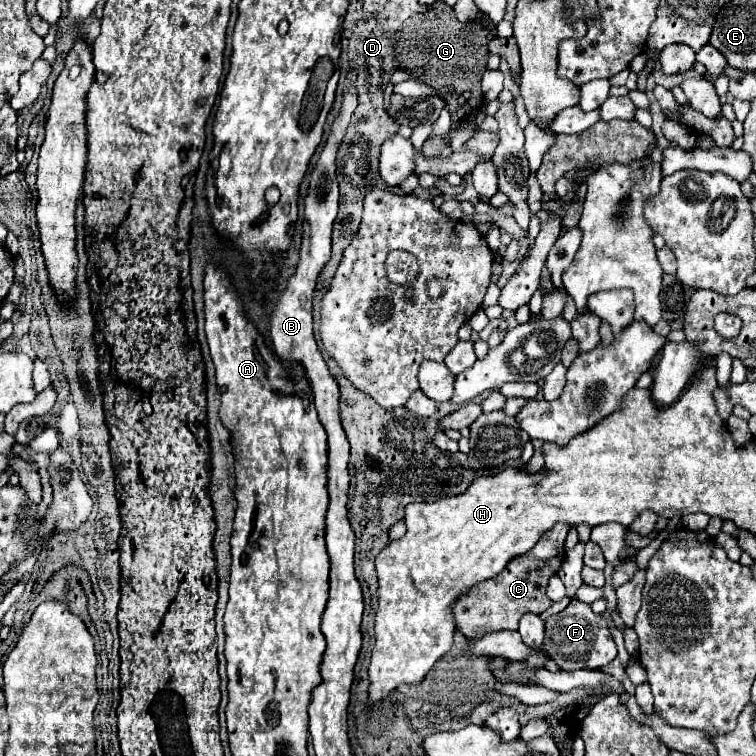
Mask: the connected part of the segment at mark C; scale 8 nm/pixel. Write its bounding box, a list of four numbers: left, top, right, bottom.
[453,526,569,638]

